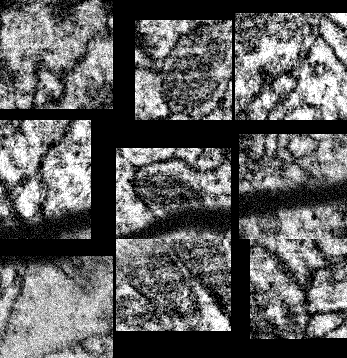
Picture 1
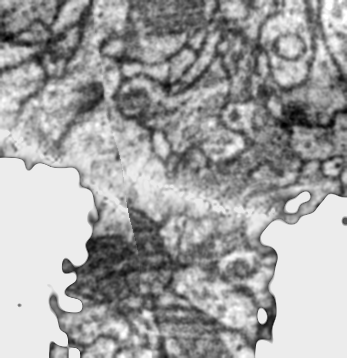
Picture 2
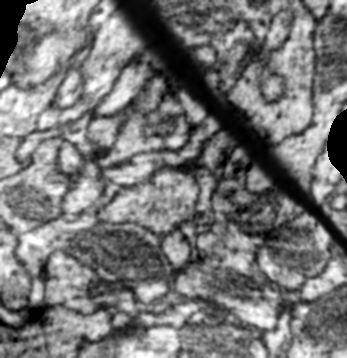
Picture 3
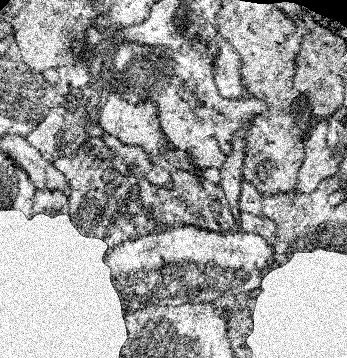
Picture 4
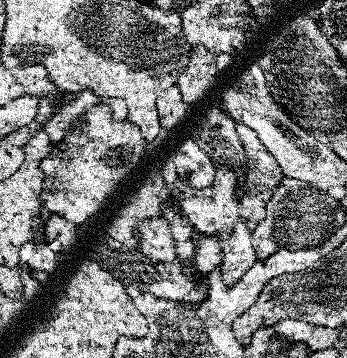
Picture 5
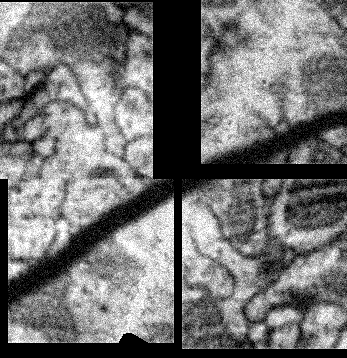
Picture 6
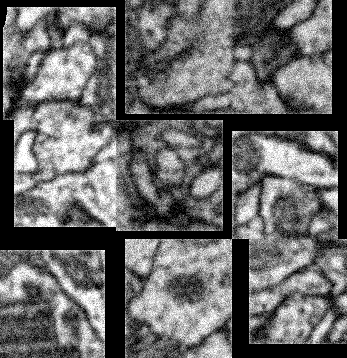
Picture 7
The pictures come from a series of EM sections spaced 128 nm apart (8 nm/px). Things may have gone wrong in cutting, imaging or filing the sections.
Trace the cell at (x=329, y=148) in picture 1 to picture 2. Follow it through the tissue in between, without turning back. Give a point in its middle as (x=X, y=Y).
(x=327, y=91)

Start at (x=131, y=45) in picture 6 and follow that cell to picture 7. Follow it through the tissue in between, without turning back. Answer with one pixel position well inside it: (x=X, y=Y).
(x=129, y=36)

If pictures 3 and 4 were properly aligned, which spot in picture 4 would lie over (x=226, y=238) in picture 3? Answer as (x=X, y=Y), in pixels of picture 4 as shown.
(x=96, y=175)

